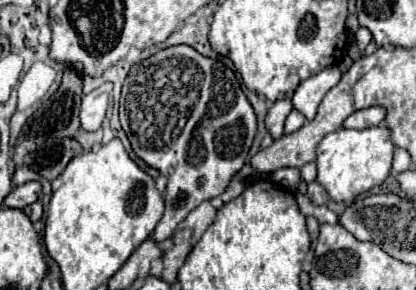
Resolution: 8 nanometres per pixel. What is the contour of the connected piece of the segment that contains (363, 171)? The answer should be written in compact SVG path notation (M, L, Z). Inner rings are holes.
M373 126L365 130L339 128L327 134L317 146L317 182L327 190L335 202L351 202L373 186L381 186L391 172L393 142L387 126Z

